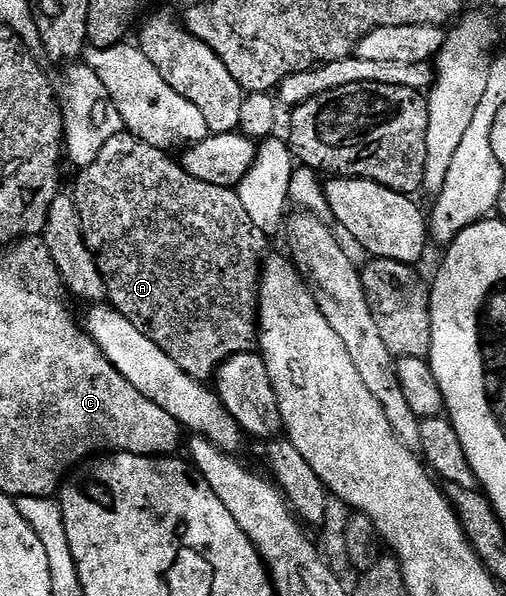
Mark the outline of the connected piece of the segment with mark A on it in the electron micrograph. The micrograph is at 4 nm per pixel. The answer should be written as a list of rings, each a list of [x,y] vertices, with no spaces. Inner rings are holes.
[[[121,131],[98,151],[98,159],[85,169],[79,170],[80,178],[76,181],[74,196],[78,207],[80,230],[84,236],[86,247],[92,252],[100,277],[104,281],[104,292],[111,308],[121,313],[127,321],[134,323],[148,338],[162,349],[182,371],[186,371],[195,381],[207,382],[215,378],[216,370],[226,359],[239,353],[251,353],[258,345],[258,322],[260,320],[260,270],[265,260],[264,241],[266,234],[254,227],[250,215],[246,215],[246,207],[242,207],[242,199],[235,188],[218,187],[214,183],[202,183],[202,179],[194,179],[184,169],[179,160],[172,161],[171,152],[154,147],[145,141],[139,141],[134,134]]]

